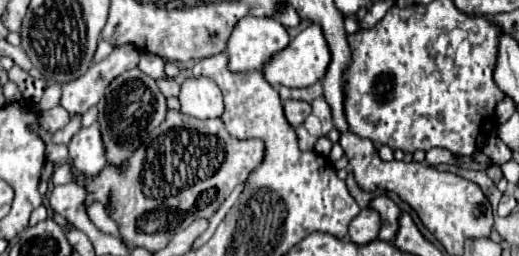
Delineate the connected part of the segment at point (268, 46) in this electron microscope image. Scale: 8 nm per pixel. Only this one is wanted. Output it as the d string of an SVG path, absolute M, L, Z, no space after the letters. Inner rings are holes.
M245 17L237 27L233 29L233 35L229 37L229 45L225 49L225 55L229 57L229 69L231 71L263 71L263 67L275 57L279 51L283 51L289 45L289 33L277 19L265 19L265 17Z

